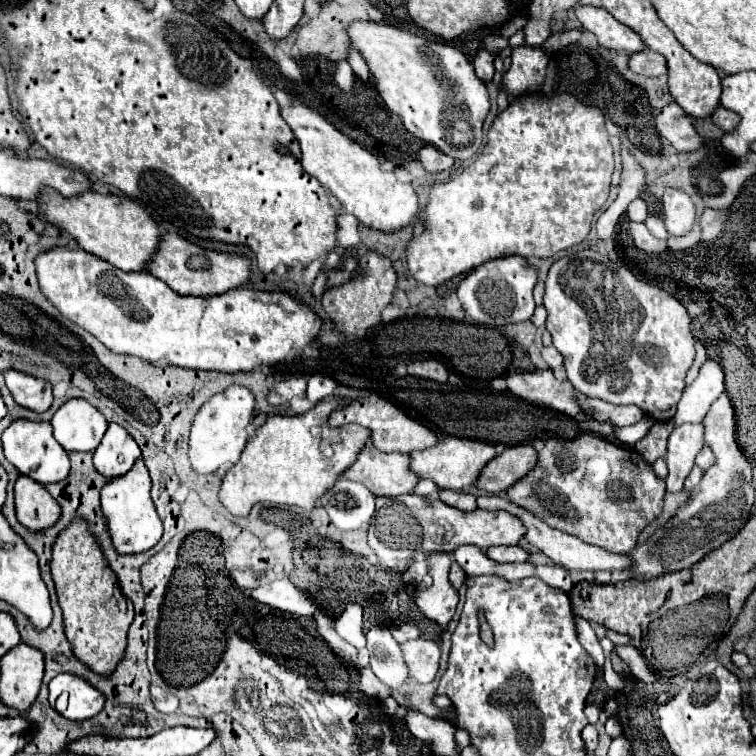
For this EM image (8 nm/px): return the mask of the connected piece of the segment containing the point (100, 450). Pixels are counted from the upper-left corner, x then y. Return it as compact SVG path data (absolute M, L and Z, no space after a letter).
M110 424L100 446L94 450L94 468L106 478L116 478L116 476L126 474L132 468L132 464L136 462L136 458L140 458L140 448L134 442L134 438L122 426Z

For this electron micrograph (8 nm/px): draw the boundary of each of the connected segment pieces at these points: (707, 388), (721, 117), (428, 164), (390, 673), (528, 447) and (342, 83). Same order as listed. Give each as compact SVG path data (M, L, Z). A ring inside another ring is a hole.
M706 360L700 366L698 378L684 388L678 402L678 412L672 418L676 426L684 422L702 422L712 402L724 394L724 372L716 360Z
M716 106L714 114L712 114L712 122L714 122L716 126L720 126L724 132L730 132L730 130L736 128L736 124L740 122L740 118L738 118L738 114L726 110L724 106Z
M424 146L424 148L418 152L418 160L422 162L424 170L426 170L426 172L432 172L432 174L444 172L444 170L448 170L448 168L454 164L454 160L452 160L450 156L446 156L444 152L440 152L440 150L434 148L434 146Z
M374 626L366 634L370 650L370 668L372 672L390 688L400 688L410 680L406 662L402 658L402 648L390 636L388 628Z
M532 444L510 446L482 470L476 486L490 494L508 490L510 484L522 480L528 474L528 470L536 466L536 458L538 452Z
M338 62L338 64L334 66L334 80L336 80L336 84L340 86L340 90L344 90L344 92L348 92L348 94L354 90L356 76L354 76L352 68L350 68L346 62Z

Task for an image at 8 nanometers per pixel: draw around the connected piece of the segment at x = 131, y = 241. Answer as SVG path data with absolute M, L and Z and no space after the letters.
M42 190L38 204L38 218L60 226L78 240L80 248L124 272L146 272L146 262L150 262L154 252L158 252L158 242L162 238L158 224L136 200L116 194L104 196L94 190L74 198L64 198L54 190Z

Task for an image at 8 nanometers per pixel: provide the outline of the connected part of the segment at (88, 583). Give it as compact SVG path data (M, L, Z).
M74 522L58 534L52 546L52 578L58 592L58 602L64 612L64 632L74 656L94 672L110 674L120 662L126 648L126 632L134 618L132 602L120 608L114 596L116 574L108 566L98 538L90 534L86 522Z

